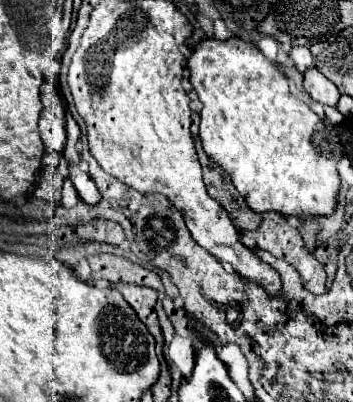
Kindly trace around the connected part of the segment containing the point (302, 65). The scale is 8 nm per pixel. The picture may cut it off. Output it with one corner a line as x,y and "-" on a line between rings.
297,46
297,48
293,48
289,56
291,56
291,60
295,62
297,70
301,70
301,72
305,72
305,70
309,70
309,68
313,66
313,58
311,58
311,52
309,52
307,46

